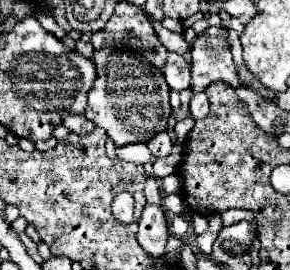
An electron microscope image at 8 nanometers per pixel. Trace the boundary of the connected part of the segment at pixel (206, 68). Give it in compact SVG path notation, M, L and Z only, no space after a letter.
M208 27L202 35L198 35L190 49L192 55L192 87L180 93L182 107L174 111L174 117L180 121L188 113L188 101L192 93L202 93L206 85L212 81L226 81L234 89L242 85L236 65L232 61L228 31L222 27Z

